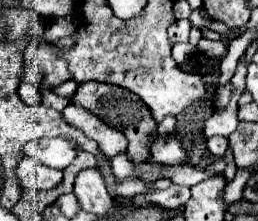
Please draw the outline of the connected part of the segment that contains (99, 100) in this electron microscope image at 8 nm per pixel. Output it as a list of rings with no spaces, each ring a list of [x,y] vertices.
[[[80,83],[70,101],[74,105],[78,105],[78,107],[88,109],[90,113],[94,113],[96,117],[100,117],[108,125],[120,129],[128,137],[128,151],[126,153],[128,153],[128,157],[130,157],[132,163],[142,163],[150,155],[148,135],[154,133],[158,125],[154,123],[148,107],[132,91],[128,91],[124,87],[108,85],[108,83]]]

